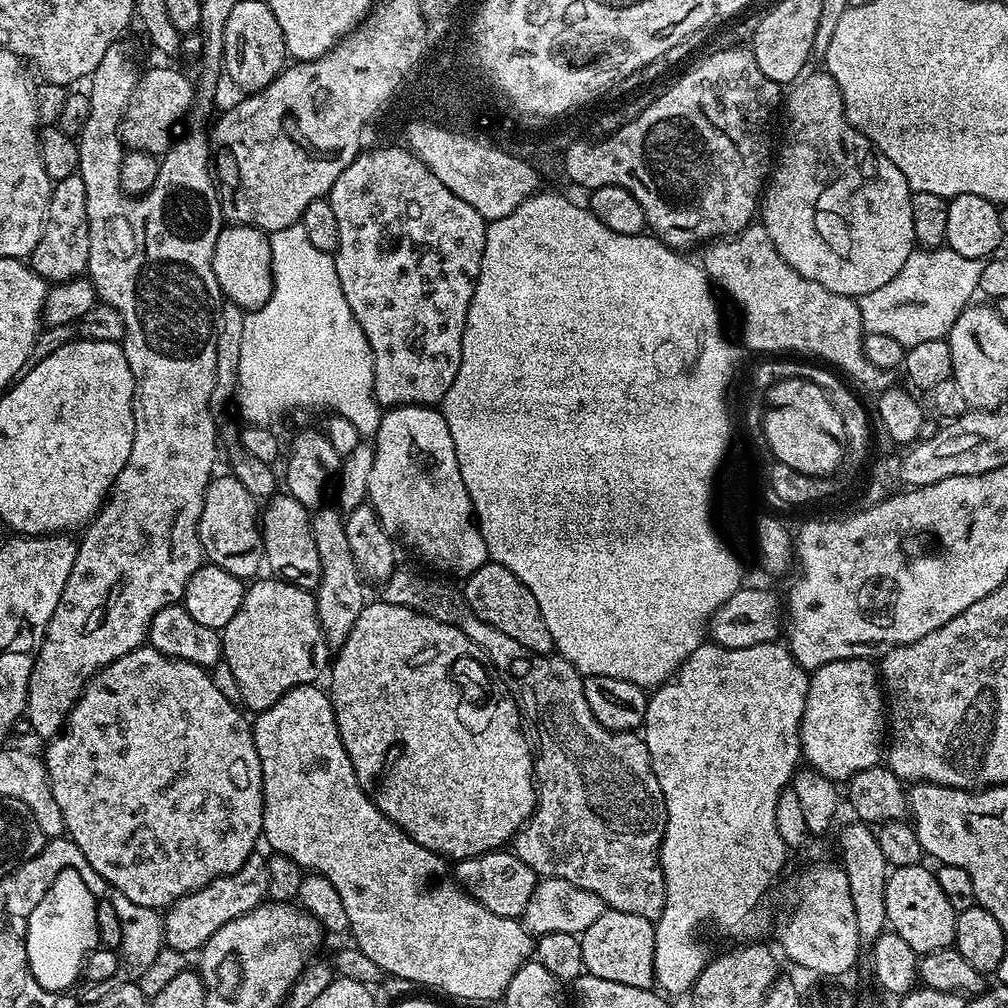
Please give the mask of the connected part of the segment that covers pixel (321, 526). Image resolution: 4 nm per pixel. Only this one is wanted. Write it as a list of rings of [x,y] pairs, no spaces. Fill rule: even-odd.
[[[321,506],[310,516],[314,544],[318,546],[320,558],[320,585],[314,589],[314,595],[320,628],[324,632],[328,647],[332,650],[339,650],[346,642],[354,622],[358,622],[358,614],[362,614],[364,609],[366,581],[360,574],[360,567],[354,554],[350,552],[350,541],[346,538],[341,509],[336,506],[328,507]]]

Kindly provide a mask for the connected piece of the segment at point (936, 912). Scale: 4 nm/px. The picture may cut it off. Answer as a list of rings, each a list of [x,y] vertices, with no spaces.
[[[923,863],[914,866],[892,868],[886,882],[887,927],[897,932],[918,954],[953,947],[954,926],[957,912],[951,908],[950,901],[938,884],[935,871],[924,868]]]

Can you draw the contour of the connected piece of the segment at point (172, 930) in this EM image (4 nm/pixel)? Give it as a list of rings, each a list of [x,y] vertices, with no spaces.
[[[254,854],[234,874],[220,876],[206,886],[186,894],[181,900],[176,900],[163,913],[165,945],[185,954],[199,953],[214,930],[222,930],[226,922],[234,922],[234,918],[242,918],[242,914],[253,912],[257,906],[265,903],[269,882],[267,859],[263,855],[260,857],[260,854]]]

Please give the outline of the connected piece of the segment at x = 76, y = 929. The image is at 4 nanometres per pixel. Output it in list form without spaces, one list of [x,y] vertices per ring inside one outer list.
[[[73,868],[62,870],[27,924],[27,962],[35,981],[51,992],[69,991],[83,975],[85,960],[99,947],[98,900]]]

